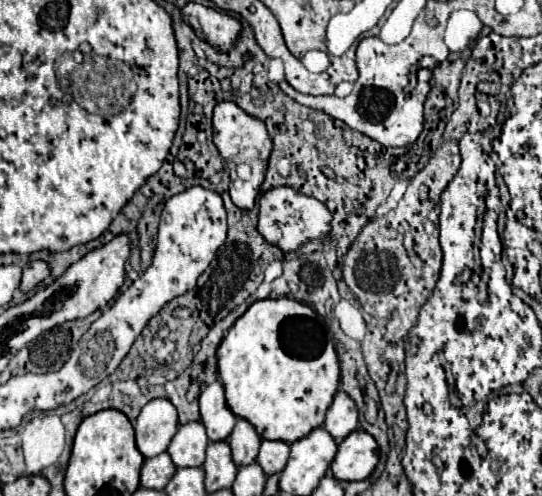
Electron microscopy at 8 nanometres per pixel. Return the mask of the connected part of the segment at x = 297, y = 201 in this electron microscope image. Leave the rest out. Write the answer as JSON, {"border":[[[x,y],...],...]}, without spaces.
{"border":[[[290,186],[272,188],[264,192],[260,198],[258,232],[264,236],[266,242],[278,246],[282,252],[296,252],[308,240],[328,240],[332,228],[330,222],[332,222],[332,214],[320,200],[306,196]]]}

